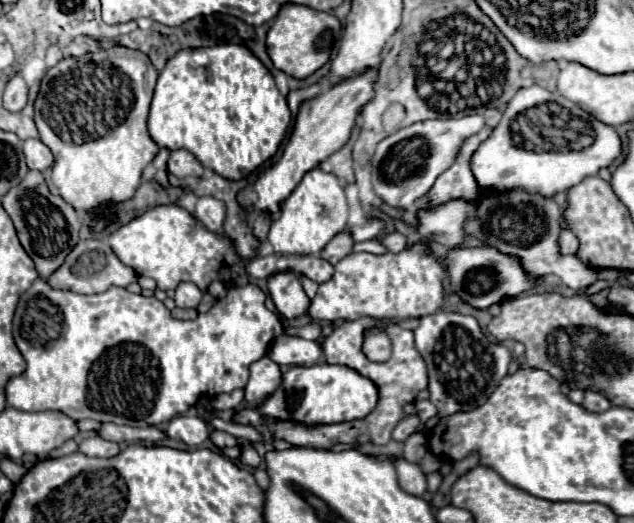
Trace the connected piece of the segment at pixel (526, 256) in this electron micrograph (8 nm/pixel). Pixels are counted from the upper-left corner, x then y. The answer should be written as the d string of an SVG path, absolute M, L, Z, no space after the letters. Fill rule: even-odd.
M509 190L503 194L489 194L481 198L481 208L467 222L467 236L475 236L497 250L519 256L523 268L529 276L555 274L575 292L585 290L597 282L597 272L587 268L577 256L561 256L557 248L557 236L563 228L563 210L553 202L553 198L543 198L537 194L527 194L523 190Z

